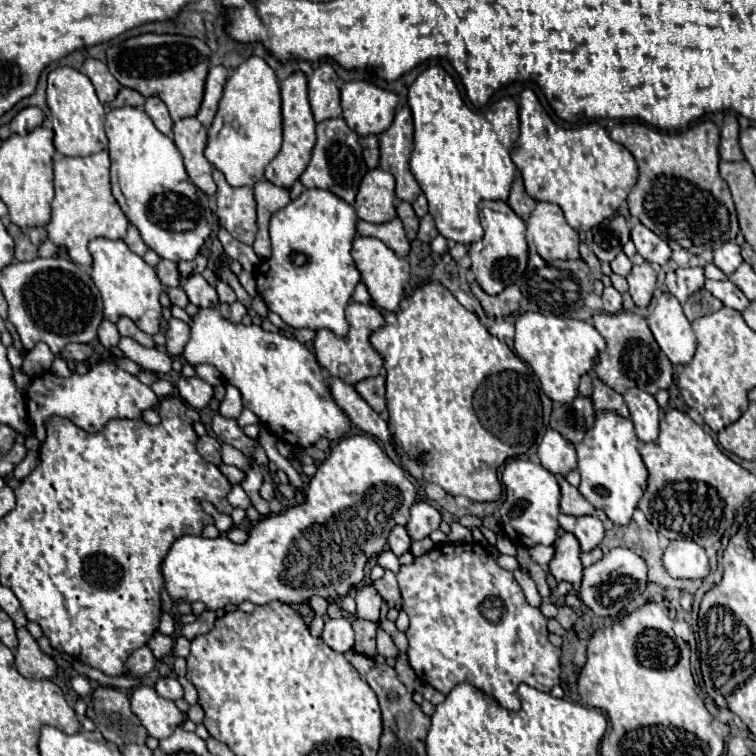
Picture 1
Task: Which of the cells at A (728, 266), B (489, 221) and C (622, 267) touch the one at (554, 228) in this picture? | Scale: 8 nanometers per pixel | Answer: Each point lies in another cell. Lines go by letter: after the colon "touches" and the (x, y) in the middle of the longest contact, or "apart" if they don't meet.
A: apart
B: touches (524, 232)
C: apart

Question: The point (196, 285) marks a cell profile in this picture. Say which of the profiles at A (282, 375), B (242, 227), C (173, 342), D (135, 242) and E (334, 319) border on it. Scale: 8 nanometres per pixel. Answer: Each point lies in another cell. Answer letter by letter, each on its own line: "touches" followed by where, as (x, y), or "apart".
A: touches (209, 307)
B: apart
C: apart
D: apart
E: apart

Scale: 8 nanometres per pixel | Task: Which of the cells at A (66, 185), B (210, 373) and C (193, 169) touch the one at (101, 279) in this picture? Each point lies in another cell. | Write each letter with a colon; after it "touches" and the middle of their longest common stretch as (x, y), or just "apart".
A: touches (98, 237)
B: apart
C: apart

